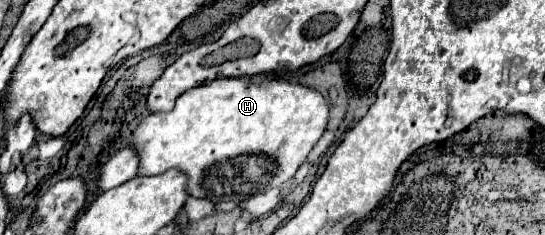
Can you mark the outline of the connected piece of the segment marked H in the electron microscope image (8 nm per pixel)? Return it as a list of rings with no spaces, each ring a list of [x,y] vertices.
[[[217,78],[213,82],[207,82],[207,84],[201,84],[197,88],[191,88],[189,92],[183,92],[177,102],[175,102],[175,108],[171,112],[159,112],[159,114],[149,114],[143,118],[143,122],[135,128],[133,132],[133,148],[139,152],[141,156],[141,164],[139,164],[139,174],[141,176],[153,176],[153,174],[161,174],[161,172],[167,172],[169,168],[179,168],[183,170],[187,176],[189,176],[189,194],[191,196],[197,196],[197,198],[209,198],[213,202],[241,202],[253,194],[259,194],[259,192],[267,192],[271,188],[277,188],[281,184],[285,184],[287,180],[291,180],[297,172],[297,168],[307,160],[309,152],[313,150],[313,146],[319,142],[319,138],[323,136],[325,128],[327,128],[327,122],[329,122],[329,100],[317,92],[315,88],[309,88],[307,84],[301,84],[293,78],[265,78],[261,84],[253,84],[245,78]]]

